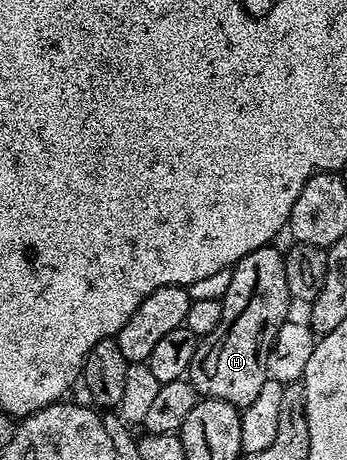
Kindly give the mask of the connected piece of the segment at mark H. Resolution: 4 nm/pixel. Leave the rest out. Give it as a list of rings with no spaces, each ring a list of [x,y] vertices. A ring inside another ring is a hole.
[[[268,246],[245,254],[231,269],[231,281],[222,301],[221,322],[217,322],[213,334],[200,339],[186,379],[200,397],[224,400],[242,410],[257,398],[261,386],[269,379],[267,355],[277,338],[277,330],[289,319],[287,311],[293,307],[289,282],[285,282],[283,252]]]

